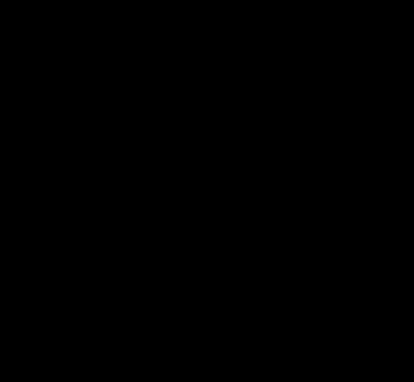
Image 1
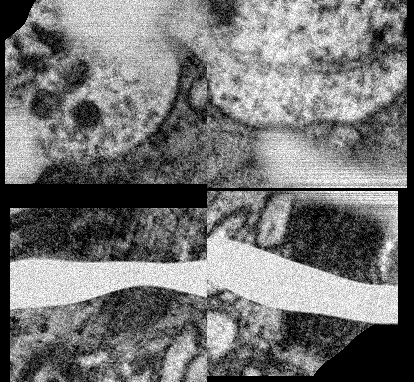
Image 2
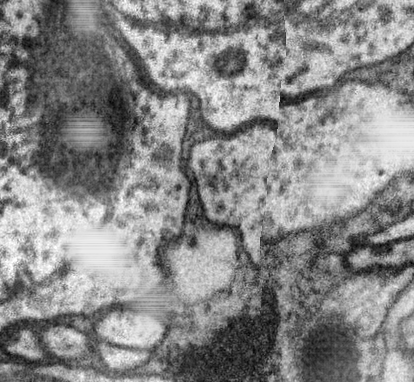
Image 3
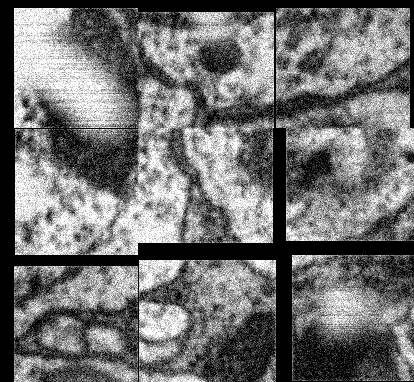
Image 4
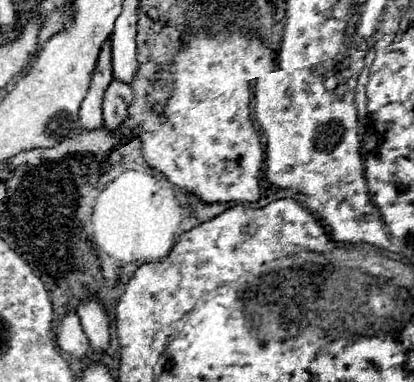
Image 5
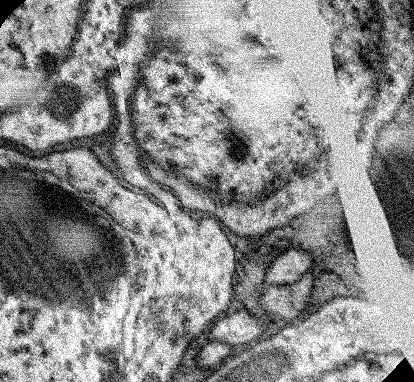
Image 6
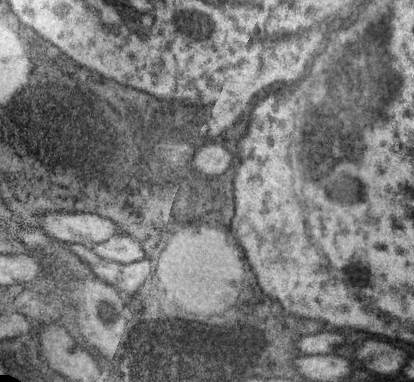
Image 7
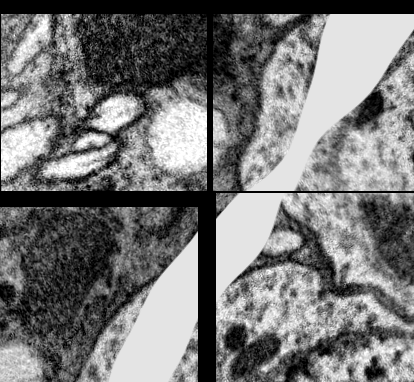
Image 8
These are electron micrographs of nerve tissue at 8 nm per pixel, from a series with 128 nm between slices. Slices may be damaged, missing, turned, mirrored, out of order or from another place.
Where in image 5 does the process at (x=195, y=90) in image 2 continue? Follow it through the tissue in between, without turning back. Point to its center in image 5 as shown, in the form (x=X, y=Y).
(x=196, y=129)

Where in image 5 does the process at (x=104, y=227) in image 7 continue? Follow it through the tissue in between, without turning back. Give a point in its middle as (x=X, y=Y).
(x=123, y=41)

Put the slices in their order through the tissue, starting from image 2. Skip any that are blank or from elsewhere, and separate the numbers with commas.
2, 8, 7, 5, 3, 4, 6

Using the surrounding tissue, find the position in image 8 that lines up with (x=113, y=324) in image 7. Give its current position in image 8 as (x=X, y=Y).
(x=49, y=87)

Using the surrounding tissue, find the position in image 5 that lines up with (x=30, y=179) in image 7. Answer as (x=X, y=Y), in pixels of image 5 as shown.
(x=157, y=13)

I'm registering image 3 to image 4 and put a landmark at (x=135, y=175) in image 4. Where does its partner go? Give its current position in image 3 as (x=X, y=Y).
(x=119, y=189)

